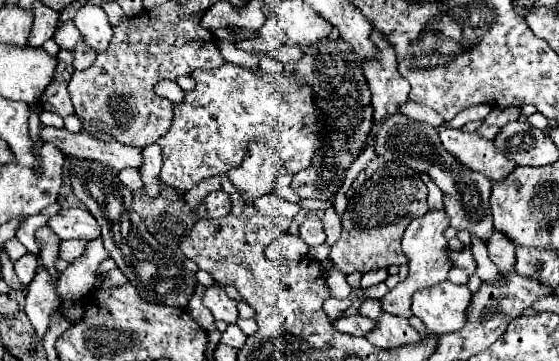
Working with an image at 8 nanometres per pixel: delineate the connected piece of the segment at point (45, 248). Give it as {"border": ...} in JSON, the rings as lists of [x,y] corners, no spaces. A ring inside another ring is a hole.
{"border":[[[40,227],[36,231],[36,243],[40,245],[40,259],[46,267],[46,271],[52,275],[52,277],[58,277],[58,271],[54,267],[56,259],[58,259],[58,247],[60,247],[60,239],[48,229],[48,227]]]}

